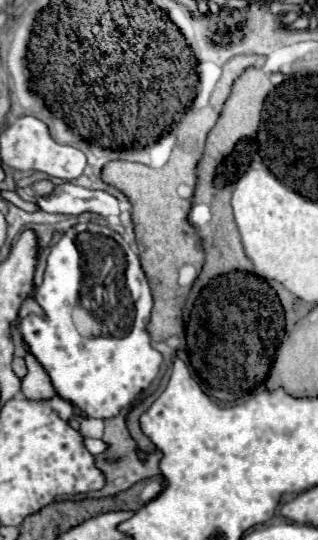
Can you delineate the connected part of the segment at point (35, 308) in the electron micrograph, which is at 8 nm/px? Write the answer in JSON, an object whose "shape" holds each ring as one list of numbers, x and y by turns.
{"shape":[[28,296,22,303,19,310,18,318,16,321,16,325,20,324,22,317,27,316,28,314,37,314,40,316,44,315,44,313,42,312,42,309,35,301,33,296]]}

